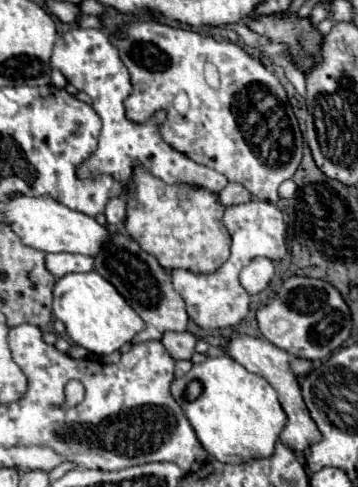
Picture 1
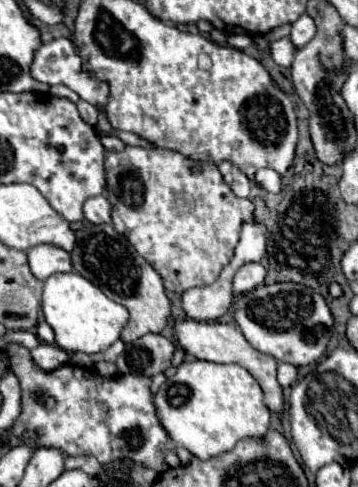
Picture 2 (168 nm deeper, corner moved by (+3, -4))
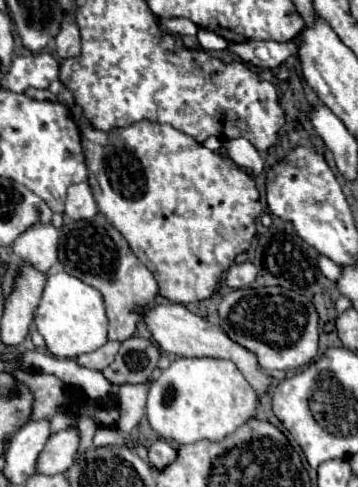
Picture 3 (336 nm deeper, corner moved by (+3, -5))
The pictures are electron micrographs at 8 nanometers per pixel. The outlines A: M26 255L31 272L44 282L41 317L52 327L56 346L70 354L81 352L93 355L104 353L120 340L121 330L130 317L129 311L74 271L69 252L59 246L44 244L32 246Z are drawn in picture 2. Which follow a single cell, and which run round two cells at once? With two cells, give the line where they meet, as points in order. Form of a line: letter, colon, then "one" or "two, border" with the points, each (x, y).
A: two, border (72, 270), (51, 274), (44, 282)

